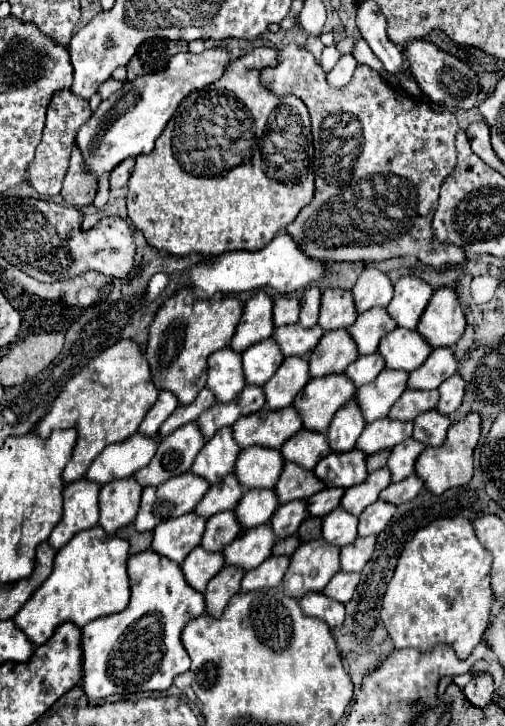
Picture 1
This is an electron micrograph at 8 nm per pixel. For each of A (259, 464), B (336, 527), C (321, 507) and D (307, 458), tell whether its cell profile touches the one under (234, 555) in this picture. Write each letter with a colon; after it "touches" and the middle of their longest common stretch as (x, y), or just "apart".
A: apart
B: apart
C: apart
D: apart

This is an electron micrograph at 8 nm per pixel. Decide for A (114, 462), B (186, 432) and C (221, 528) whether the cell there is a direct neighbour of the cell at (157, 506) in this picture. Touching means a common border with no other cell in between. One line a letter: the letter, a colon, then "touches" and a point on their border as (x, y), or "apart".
A: apart
B: touches (166, 480)
C: apart

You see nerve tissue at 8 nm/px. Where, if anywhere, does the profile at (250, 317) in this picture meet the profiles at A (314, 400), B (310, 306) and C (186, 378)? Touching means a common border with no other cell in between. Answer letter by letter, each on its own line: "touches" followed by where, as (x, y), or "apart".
A: apart
B: apart
C: touches (237, 324)

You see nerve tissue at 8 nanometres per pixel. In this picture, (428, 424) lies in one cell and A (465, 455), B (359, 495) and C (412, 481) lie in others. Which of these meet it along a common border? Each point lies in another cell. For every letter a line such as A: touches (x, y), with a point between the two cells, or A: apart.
A: touches (443, 442)
B: apart
C: apart

